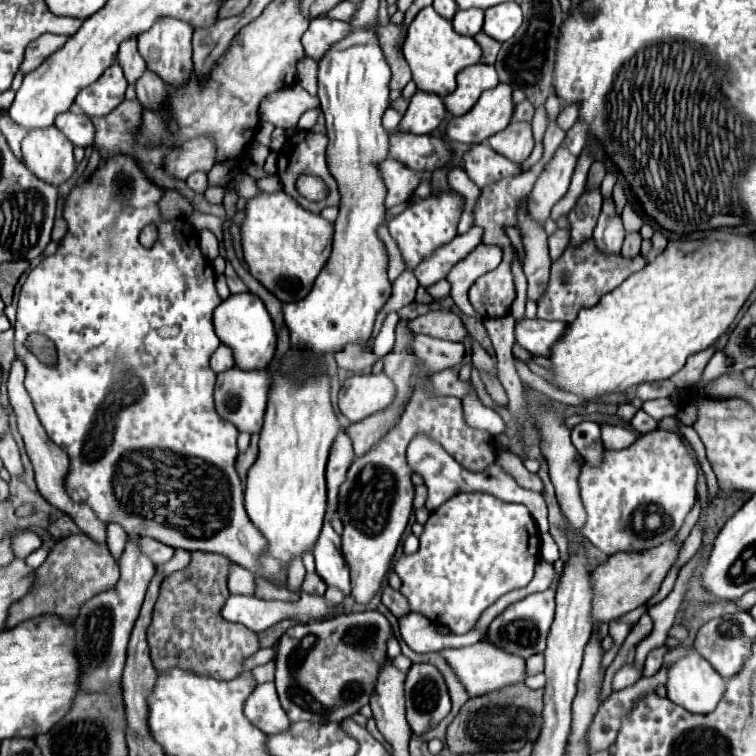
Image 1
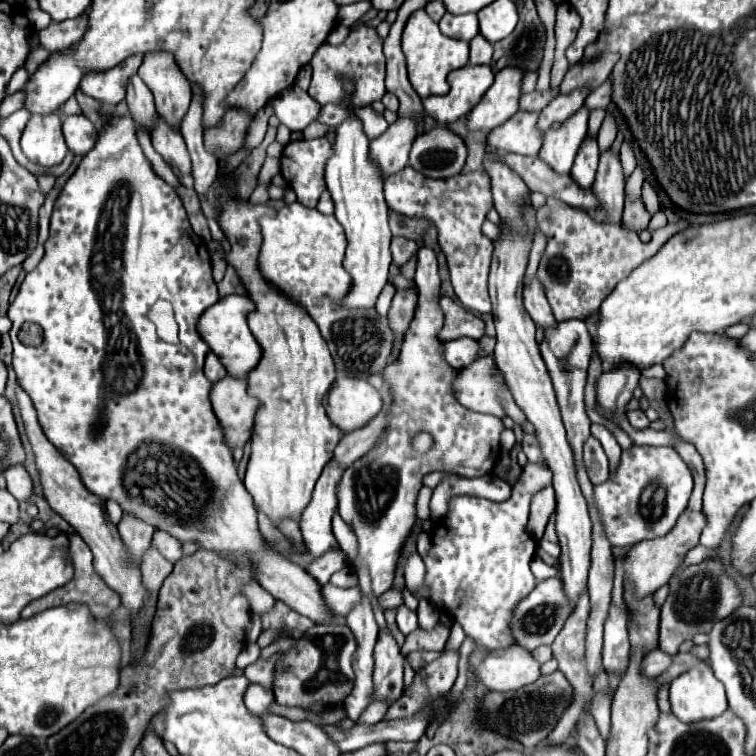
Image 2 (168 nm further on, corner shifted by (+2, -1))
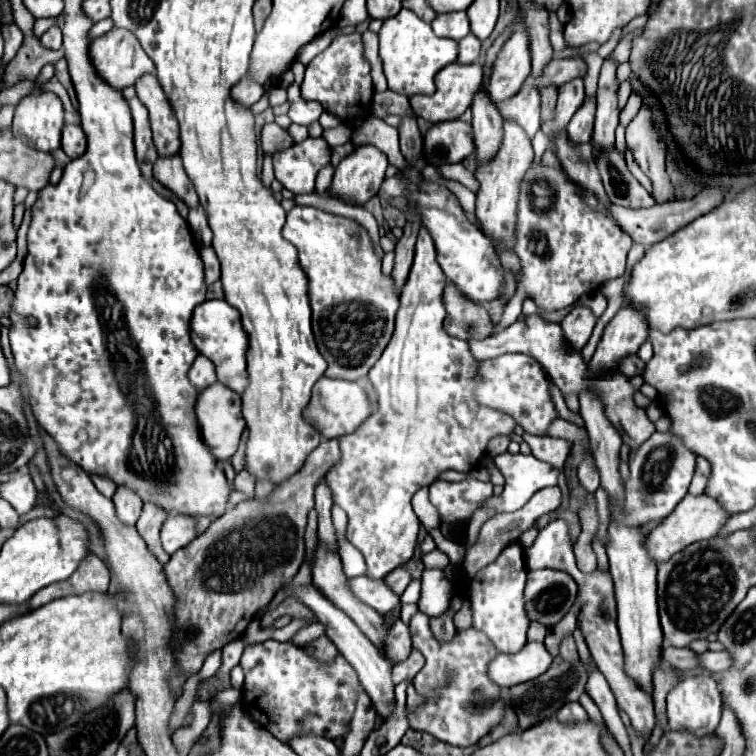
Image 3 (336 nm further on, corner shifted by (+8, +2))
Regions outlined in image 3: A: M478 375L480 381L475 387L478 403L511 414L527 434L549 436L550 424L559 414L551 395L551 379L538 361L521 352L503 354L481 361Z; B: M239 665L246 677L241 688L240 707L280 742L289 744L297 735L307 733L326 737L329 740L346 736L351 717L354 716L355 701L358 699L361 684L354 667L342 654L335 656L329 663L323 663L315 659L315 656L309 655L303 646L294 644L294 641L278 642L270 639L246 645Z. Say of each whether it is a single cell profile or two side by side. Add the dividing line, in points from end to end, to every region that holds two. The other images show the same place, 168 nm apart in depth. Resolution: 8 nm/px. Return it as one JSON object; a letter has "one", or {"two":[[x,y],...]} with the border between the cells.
{"A":"one","B":"one"}

